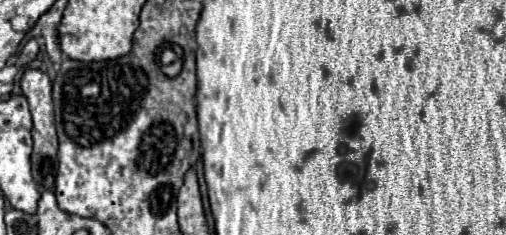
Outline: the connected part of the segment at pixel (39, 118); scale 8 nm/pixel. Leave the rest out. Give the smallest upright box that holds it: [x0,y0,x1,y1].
[20,69,58,191]

